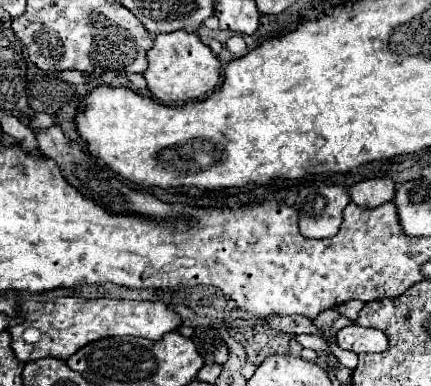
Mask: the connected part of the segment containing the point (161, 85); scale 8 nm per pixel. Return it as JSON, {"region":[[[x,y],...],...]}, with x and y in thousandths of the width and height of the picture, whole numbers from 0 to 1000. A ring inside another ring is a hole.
{"region":[[[411,78],[401,88],[364,88],[360,114],[341,130],[346,171],[332,187],[350,249],[378,269],[462,259],[499,233],[513,197],[508,150],[457,88]]]}

